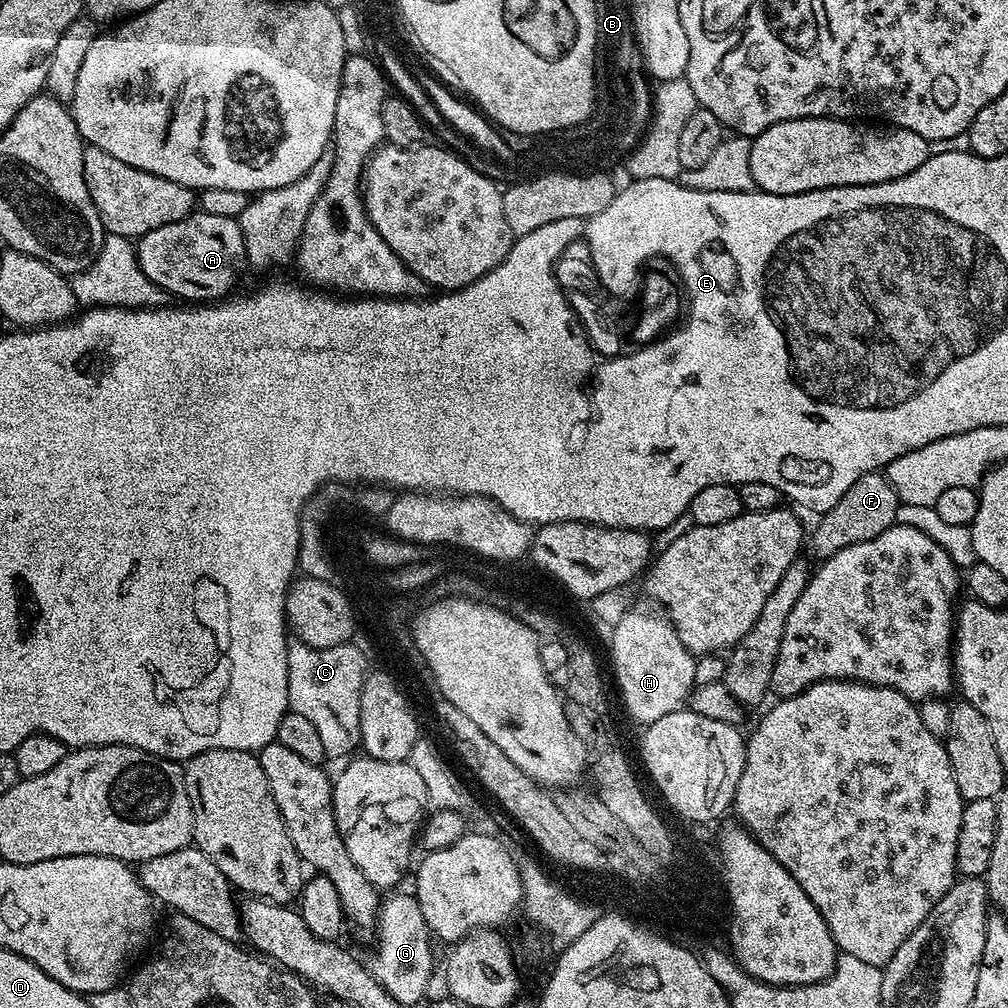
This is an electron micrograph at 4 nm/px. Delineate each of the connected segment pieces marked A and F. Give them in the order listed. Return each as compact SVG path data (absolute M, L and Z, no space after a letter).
M194 210L178 222L158 226L135 241L136 257L142 266L142 274L150 278L169 297L181 296L184 302L216 302L233 291L240 271L246 268L246 246L237 219L222 218L219 214L206 214Z
M867 472L850 486L834 507L823 513L813 534L810 534L810 544L819 559L825 560L838 550L846 546L856 545L858 542L869 541L878 534L891 528L897 521L898 510L901 509L900 500L887 475L880 472Z

